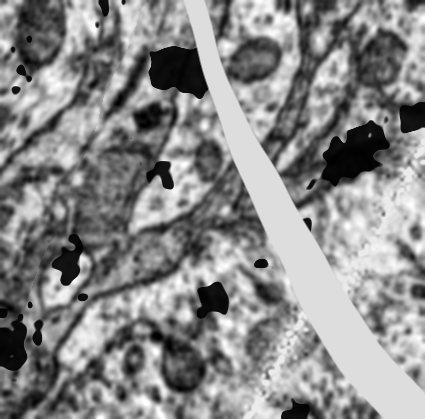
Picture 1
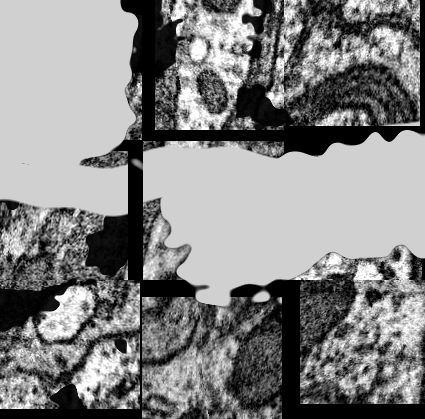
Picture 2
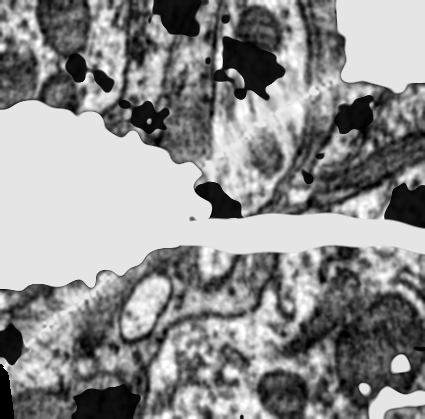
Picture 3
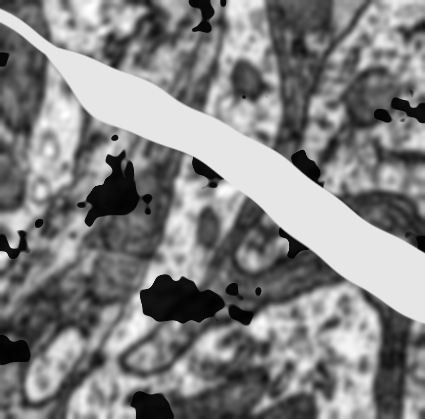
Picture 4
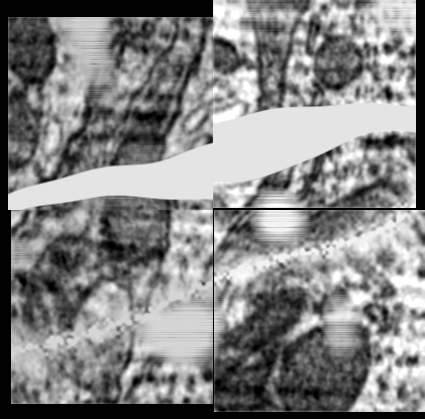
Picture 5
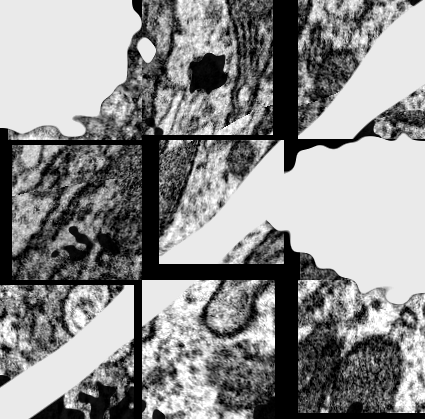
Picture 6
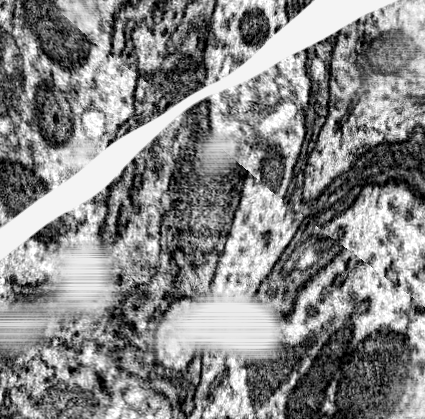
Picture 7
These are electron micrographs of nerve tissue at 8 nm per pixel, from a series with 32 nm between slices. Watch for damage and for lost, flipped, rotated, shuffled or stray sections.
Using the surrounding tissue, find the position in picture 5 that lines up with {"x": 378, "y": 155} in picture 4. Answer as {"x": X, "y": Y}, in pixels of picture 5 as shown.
{"x": 359, "y": 146}

